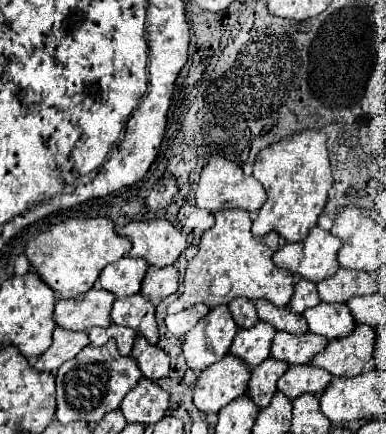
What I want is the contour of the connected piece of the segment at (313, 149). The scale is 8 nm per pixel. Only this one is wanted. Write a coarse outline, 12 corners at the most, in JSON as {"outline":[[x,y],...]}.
{"outline":[[325,133],[259,151],[253,235],[301,243],[333,187]]}

